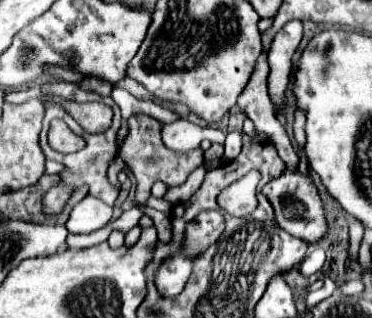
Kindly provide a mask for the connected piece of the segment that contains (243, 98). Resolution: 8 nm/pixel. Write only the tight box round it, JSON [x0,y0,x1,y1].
[237,55,299,171]

